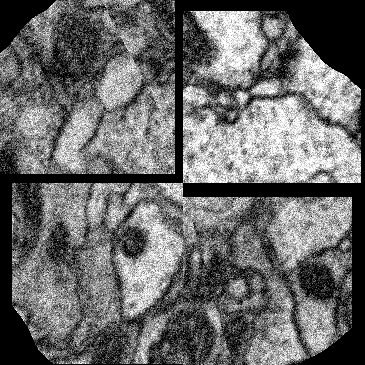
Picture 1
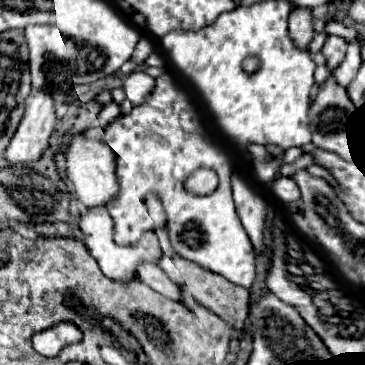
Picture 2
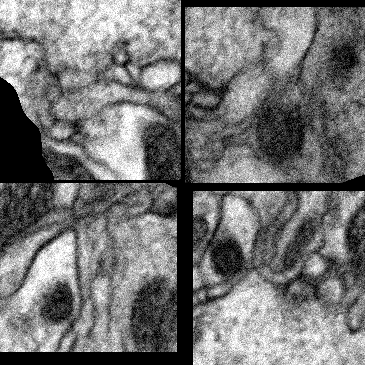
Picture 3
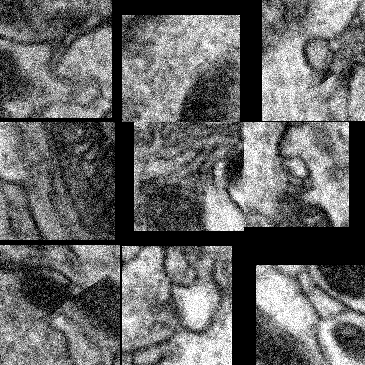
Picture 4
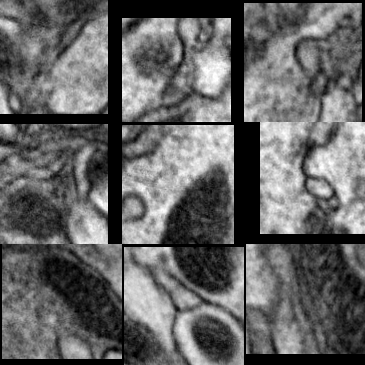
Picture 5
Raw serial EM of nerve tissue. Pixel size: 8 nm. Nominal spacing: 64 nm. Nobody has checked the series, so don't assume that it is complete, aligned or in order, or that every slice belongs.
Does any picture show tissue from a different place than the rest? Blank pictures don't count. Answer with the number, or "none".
none

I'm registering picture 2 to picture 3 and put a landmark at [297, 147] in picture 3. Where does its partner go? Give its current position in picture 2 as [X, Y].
[21, 206]

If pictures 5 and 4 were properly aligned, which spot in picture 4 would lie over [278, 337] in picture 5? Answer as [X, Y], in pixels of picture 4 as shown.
[39, 212]

